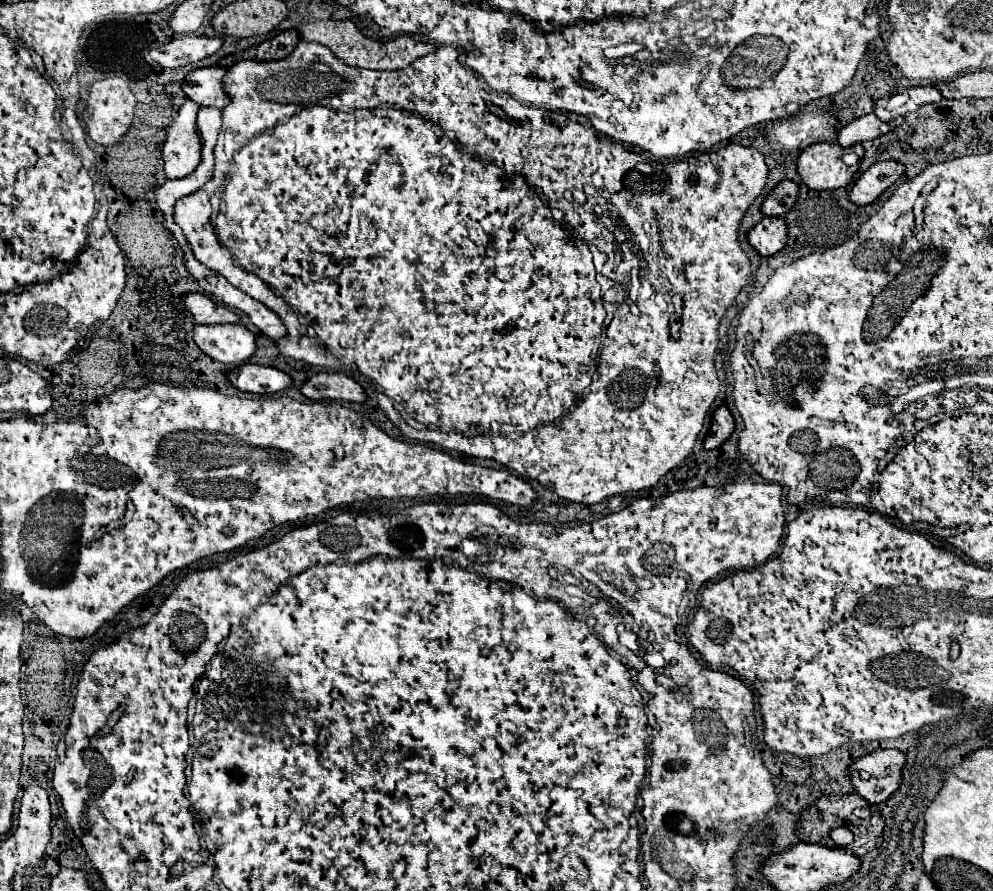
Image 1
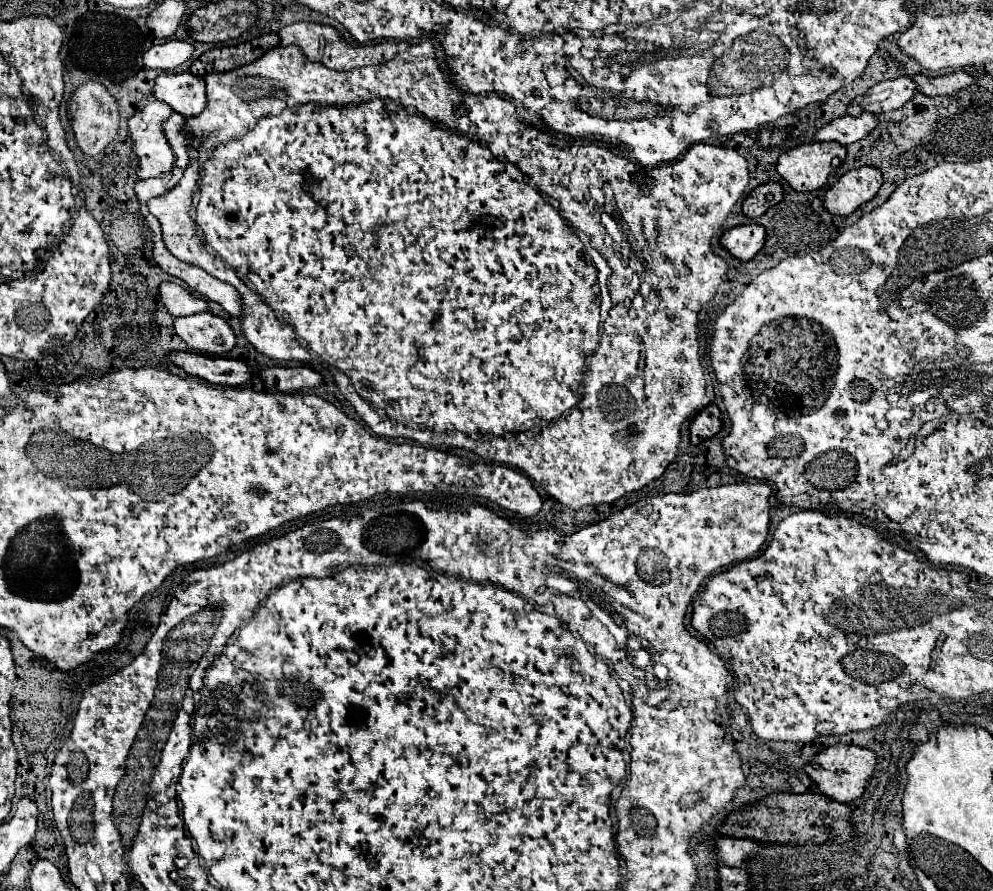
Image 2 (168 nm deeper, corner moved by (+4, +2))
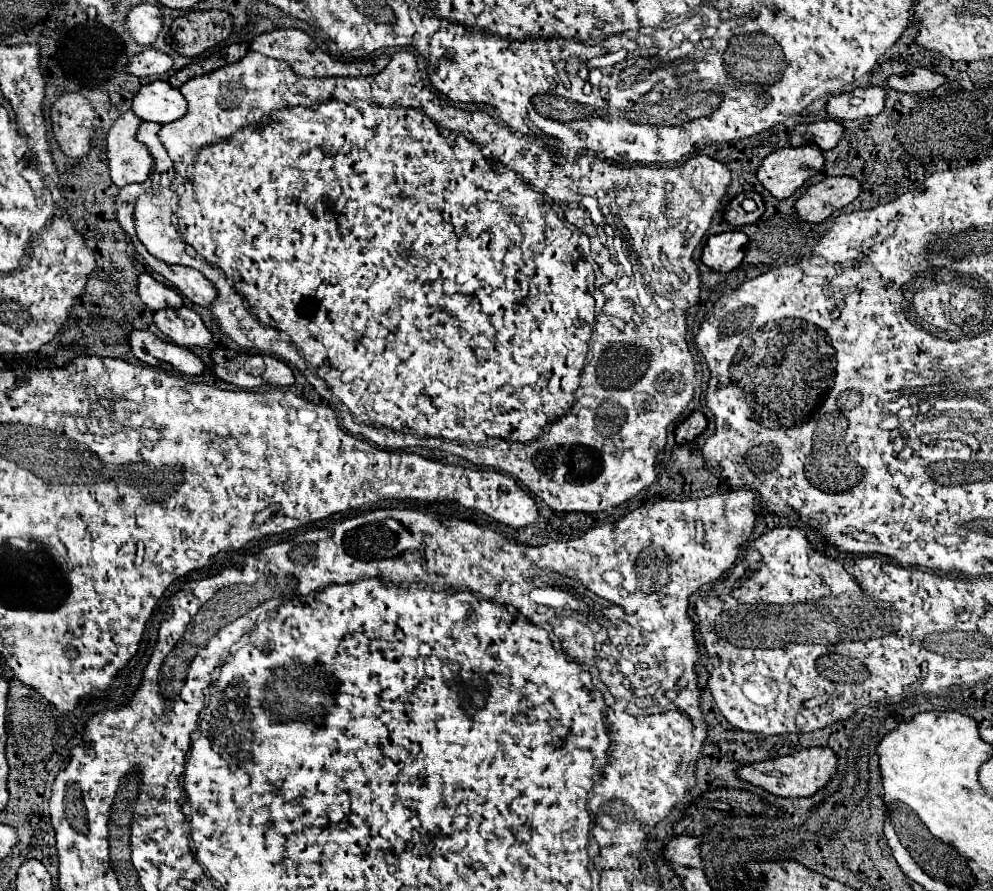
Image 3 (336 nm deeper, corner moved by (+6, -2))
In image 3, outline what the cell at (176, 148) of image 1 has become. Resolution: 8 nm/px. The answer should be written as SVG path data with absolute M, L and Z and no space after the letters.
M126 111L116 119L106 135L106 157L110 179L114 185L124 187L126 183L144 183L152 169L152 157L148 157L148 149L136 145L136 115Z

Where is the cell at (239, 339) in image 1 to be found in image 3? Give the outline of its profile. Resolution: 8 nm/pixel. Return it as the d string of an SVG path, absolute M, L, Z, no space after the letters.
M188 307L158 309L152 313L152 319L154 319L154 325L176 345L208 347L212 341L212 335L204 327L198 313Z

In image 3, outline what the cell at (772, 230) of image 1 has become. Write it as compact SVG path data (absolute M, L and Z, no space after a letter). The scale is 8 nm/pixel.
M742 231L710 235L702 251L702 263L708 265L712 271L728 273L742 263L746 245L748 237Z

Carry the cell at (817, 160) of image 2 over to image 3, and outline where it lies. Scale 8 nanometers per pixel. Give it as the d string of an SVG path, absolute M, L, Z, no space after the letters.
M816 145L784 147L772 151L758 167L756 179L776 199L790 197L804 181L824 167L824 155Z

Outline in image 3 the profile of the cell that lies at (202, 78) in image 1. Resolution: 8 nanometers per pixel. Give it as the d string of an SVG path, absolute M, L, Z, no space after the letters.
M154 81L144 85L132 99L130 111L142 121L152 121L166 125L184 117L186 101L178 89L170 87L166 81Z

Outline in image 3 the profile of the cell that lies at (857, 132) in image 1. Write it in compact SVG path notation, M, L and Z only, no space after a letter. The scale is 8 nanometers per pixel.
M818 121L818 123L800 123L790 131L788 143L792 147L814 143L818 149L828 151L836 147L836 143L842 139L844 127L836 121Z

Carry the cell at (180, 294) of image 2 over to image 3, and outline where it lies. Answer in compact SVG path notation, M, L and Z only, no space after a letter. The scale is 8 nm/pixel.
M150 273L138 275L136 287L138 287L138 297L152 311L164 309L164 307L182 307L184 305L182 297L174 289L156 281Z

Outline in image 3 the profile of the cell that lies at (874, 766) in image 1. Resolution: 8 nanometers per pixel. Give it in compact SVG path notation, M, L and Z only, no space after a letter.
M810 747L810 749L794 751L784 757L774 757L768 761L742 765L736 769L736 777L740 781L746 781L746 783L760 787L778 797L810 797L812 793L816 793L830 781L834 771L836 771L834 751L824 749L824 747Z

